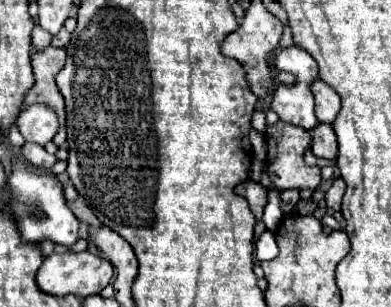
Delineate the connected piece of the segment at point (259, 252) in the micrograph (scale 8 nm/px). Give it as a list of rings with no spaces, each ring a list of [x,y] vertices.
[[[264,232],[258,242],[256,242],[256,258],[260,262],[264,260],[272,260],[276,258],[278,254],[278,246],[276,246],[276,240],[274,240],[274,234],[272,232]]]

